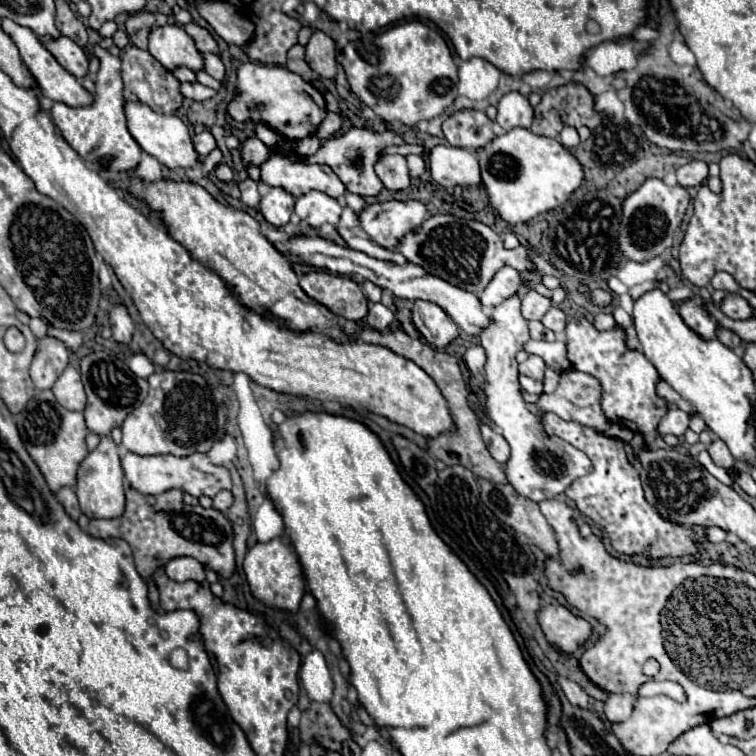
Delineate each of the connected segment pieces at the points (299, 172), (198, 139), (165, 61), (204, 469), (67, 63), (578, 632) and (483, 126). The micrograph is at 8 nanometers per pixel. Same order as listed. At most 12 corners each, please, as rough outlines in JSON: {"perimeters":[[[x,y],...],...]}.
{"perimeters":[[[274,151],[260,165],[260,183],[294,197],[312,189],[334,199],[346,187],[328,165]],[[210,131],[192,137],[196,153],[206,157],[216,149]],[[180,25],[154,27],[148,53],[170,71],[204,65]],[[122,455],[128,483],[154,495],[178,487],[194,497],[232,489],[208,455]],[[38,37],[74,77],[86,77],[88,57],[70,37]],[[562,605],[538,609],[538,623],[554,647],[578,651],[590,623]],[[462,109],[442,123],[454,147],[478,149],[494,139],[484,111]]]}

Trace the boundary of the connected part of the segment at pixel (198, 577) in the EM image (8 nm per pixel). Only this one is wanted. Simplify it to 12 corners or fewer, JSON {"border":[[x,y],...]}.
{"border":[[174,557],[166,575],[174,581],[204,581],[194,557]]}

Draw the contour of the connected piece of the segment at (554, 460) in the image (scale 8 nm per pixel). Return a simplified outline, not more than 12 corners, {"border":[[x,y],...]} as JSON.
{"border":[[520,293],[490,309],[478,339],[488,415],[512,449],[516,493],[540,503],[590,473],[548,437],[520,395],[514,357],[530,339]]}

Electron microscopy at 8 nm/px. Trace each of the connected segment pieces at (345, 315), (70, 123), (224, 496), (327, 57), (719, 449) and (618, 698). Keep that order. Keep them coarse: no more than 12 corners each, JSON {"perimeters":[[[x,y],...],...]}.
{"perimeters":[[[310,271],[300,287],[340,319],[362,321],[368,299],[358,283]],[[100,59],[92,105],[54,103],[62,137],[100,171],[128,171],[140,145],[126,129],[120,59]],[[230,491],[218,493],[214,509],[226,511],[234,503]],[[314,31],[306,63],[322,79],[336,75],[334,41]],[[724,441],[708,445],[716,465],[732,469],[734,457]],[[630,693],[608,695],[604,715],[610,723],[626,721],[634,709]]]}

